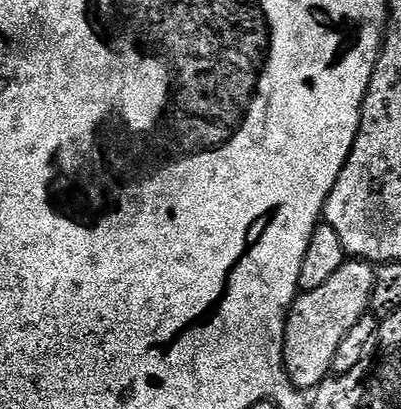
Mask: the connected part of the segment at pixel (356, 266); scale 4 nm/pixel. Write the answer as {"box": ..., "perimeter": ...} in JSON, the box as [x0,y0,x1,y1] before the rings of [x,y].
{"box":[283,259,374,391],"perimeter":[[[348,259],[344,261],[341,271],[336,271],[322,287],[317,287],[317,291],[300,292],[296,296],[295,302],[287,312],[287,330],[283,340],[283,366],[287,368],[291,382],[299,389],[314,391],[319,388],[319,384],[327,380],[331,373],[333,355],[337,355],[337,347],[341,343],[341,339],[345,339],[349,327],[353,327],[353,323],[357,323],[357,319],[368,316],[374,278],[374,268],[368,262]]]}

